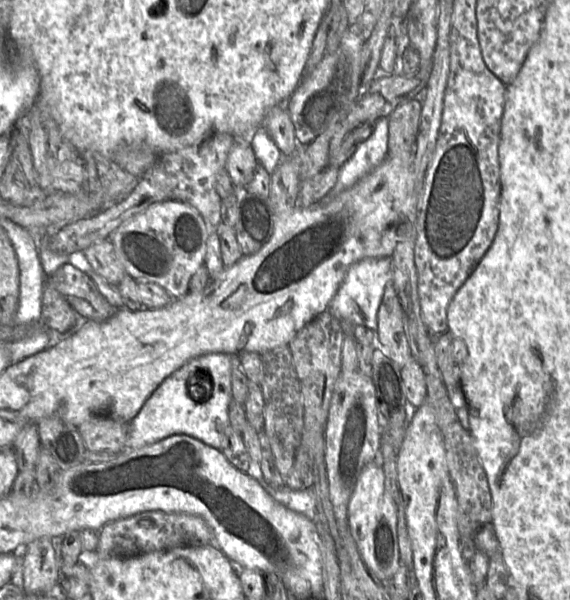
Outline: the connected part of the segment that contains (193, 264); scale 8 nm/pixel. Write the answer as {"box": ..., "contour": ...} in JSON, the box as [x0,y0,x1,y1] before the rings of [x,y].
{"box":[109,200,209,299],"contour":[[[165,200],[152,204],[123,222],[109,236],[126,273],[136,281],[154,283],[166,290],[173,299],[189,292],[189,282],[196,271],[205,265],[209,228],[198,210],[187,203]]]}

